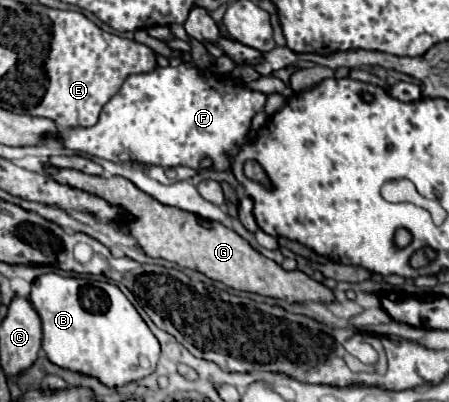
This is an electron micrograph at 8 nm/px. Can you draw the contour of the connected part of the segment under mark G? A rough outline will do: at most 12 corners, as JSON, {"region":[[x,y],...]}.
{"region":[[55,170],[127,208],[143,252],[229,288],[335,302],[221,222],[163,206],[123,176]]}

